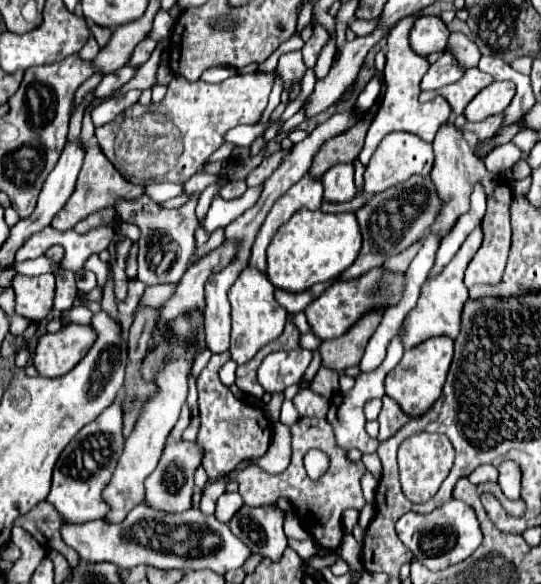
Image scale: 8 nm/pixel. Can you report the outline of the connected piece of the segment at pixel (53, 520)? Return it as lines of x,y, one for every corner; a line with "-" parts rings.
46,501
38,503
30,513
16,519
16,525
26,529
44,549
54,549
62,553
70,567
76,567
76,563
80,563
80,555
60,537
60,529
66,525
66,519

